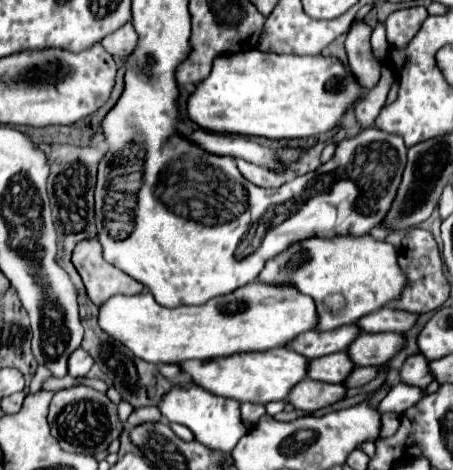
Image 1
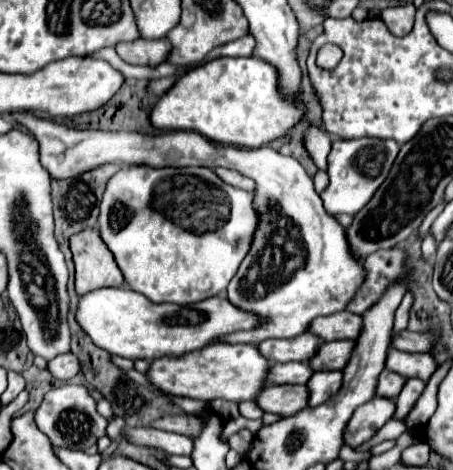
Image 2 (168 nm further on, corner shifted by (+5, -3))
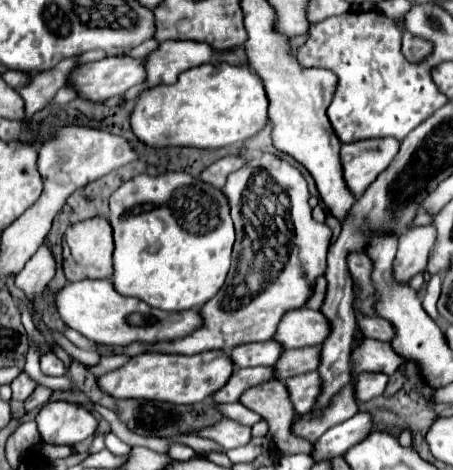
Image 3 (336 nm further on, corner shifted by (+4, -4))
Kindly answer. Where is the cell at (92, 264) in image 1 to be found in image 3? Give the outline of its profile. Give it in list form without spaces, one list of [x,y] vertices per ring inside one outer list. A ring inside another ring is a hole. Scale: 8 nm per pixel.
[[[90,218],[78,224],[72,224],[66,234],[64,234],[64,274],[68,282],[78,282],[78,280],[110,280],[114,274],[112,268],[112,228],[106,218]]]

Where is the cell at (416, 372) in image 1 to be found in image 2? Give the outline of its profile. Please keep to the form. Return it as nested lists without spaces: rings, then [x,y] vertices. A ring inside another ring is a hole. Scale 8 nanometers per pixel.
[[[383,371],[379,375],[379,381],[377,381],[377,397],[385,397],[385,399],[397,399],[399,391],[403,389],[403,383],[405,383],[405,377],[401,375],[393,375],[391,371]]]

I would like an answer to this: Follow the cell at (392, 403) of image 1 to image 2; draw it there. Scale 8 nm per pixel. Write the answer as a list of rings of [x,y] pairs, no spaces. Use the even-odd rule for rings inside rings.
[[[371,399],[369,403],[361,405],[345,427],[343,441],[351,449],[367,443],[395,413],[395,403],[391,399]]]

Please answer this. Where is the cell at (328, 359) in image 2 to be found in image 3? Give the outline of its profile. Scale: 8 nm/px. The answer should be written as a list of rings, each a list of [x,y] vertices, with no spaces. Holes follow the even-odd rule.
[[[310,346],[310,348],[298,348],[298,350],[286,350],[278,364],[276,364],[276,378],[286,380],[290,376],[306,374],[318,370],[318,348],[320,346]]]

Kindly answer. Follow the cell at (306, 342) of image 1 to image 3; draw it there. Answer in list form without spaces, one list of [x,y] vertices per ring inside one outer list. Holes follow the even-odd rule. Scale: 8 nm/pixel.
[[[276,340],[266,342],[254,342],[254,344],[242,344],[232,350],[232,360],[236,368],[248,368],[248,366],[274,366],[278,362],[278,356],[282,356],[282,344],[276,344]]]

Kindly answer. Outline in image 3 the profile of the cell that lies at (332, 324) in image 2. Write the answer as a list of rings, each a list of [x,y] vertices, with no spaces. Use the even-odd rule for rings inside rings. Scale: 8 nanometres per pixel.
[[[300,308],[288,312],[274,336],[284,348],[304,348],[304,346],[316,346],[322,344],[330,336],[330,322],[322,312]]]

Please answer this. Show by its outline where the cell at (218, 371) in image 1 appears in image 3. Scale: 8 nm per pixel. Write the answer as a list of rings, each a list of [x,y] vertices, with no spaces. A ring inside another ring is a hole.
[[[224,350],[200,352],[194,356],[142,352],[122,368],[100,376],[98,384],[104,392],[108,392],[114,398],[144,398],[172,404],[194,404],[208,400],[210,396],[214,396],[214,392],[218,392],[218,388],[226,386],[226,380],[230,380],[232,372],[234,362],[230,360],[230,354],[226,354]]]

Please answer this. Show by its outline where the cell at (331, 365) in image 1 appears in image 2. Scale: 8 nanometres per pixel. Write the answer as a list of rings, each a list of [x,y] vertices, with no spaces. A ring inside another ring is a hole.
[[[275,363],[269,367],[265,385],[281,385],[281,383],[307,383],[309,375],[313,375],[307,363]]]

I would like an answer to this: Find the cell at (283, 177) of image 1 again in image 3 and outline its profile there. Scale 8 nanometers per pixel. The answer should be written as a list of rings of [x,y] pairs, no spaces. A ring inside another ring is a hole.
[[[226,156],[226,158],[214,162],[212,166],[208,166],[208,168],[200,174],[200,178],[202,178],[204,182],[216,186],[216,188],[224,188],[226,180],[228,180],[228,174],[234,172],[234,170],[238,170],[240,166],[242,166],[242,158],[238,158],[238,156]]]

